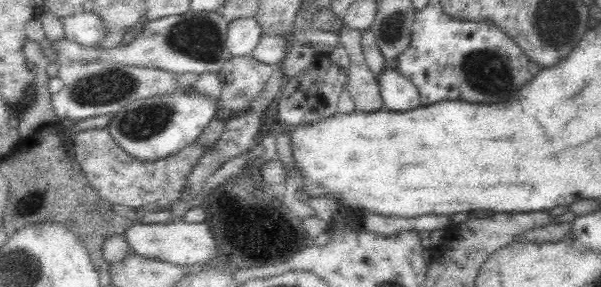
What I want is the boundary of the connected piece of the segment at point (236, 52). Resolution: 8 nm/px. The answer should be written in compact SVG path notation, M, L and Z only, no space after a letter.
M254 16L236 18L229 21L226 48L234 57L251 54L252 50L259 44L258 40L262 35L262 28L260 28Z

